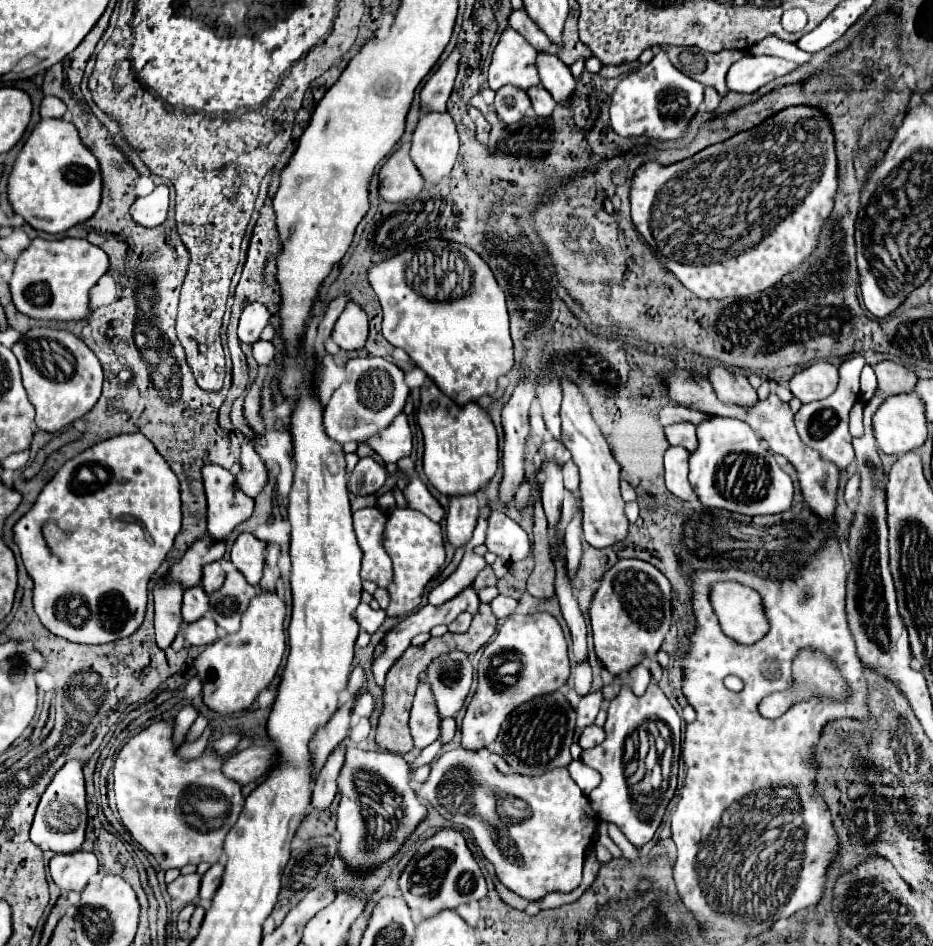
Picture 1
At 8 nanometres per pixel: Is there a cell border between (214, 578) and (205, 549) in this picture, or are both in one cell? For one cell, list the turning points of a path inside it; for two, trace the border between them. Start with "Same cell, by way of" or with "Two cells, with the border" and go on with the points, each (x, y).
Two cells, with the border (200, 585), (202, 581), (203, 567), (205, 565), (208, 565), (209, 563), (214, 563), (215, 561), (219, 562)

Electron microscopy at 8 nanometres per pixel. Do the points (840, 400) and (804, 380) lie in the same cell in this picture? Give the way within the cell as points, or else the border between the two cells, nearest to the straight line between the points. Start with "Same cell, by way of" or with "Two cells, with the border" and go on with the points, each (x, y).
Two cells, with the border (803, 404), (826, 399), (835, 392), (838, 385), (838, 365)

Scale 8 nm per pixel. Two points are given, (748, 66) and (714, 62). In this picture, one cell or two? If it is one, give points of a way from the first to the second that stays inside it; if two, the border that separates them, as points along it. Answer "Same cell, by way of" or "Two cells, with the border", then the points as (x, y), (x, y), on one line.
Two cells, with the border (727, 89), (726, 76), (729, 67), (731, 67), (731, 65), (735, 63), (735, 61), (742, 59), (747, 53)

